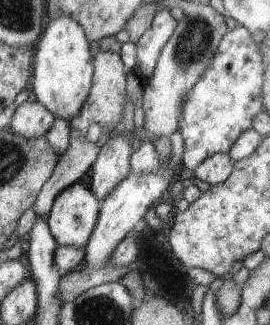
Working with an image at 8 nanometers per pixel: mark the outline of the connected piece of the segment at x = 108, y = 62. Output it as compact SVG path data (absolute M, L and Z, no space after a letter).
M99 50L92 58L93 76L88 97L82 103L76 117L69 121L69 140L64 153L56 162L52 175L44 182L38 191L32 209L36 217L48 217L54 198L60 191L72 183L79 181L80 177L94 163L100 147L106 143L108 135L117 130L125 103L125 72L126 69L120 56L115 52Z

